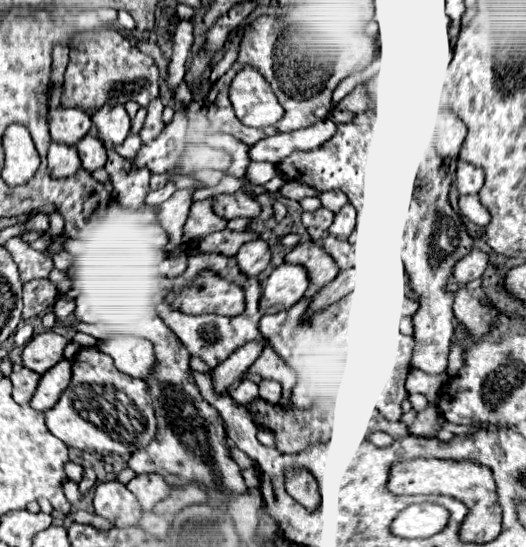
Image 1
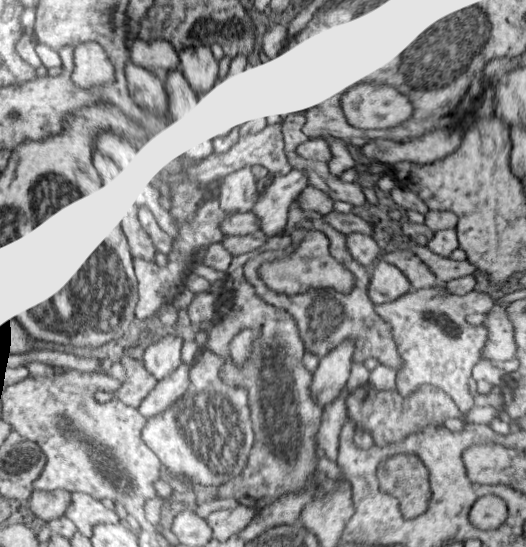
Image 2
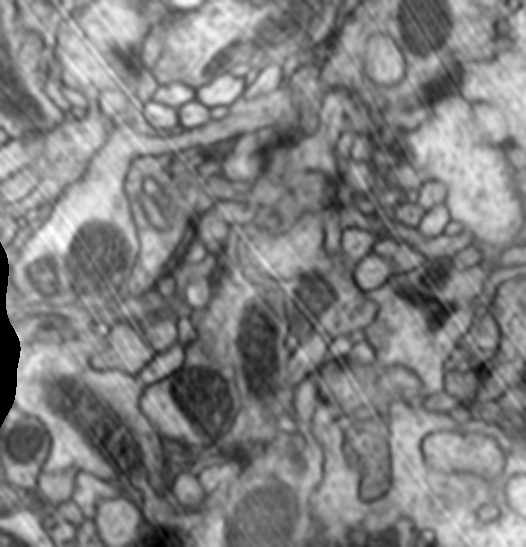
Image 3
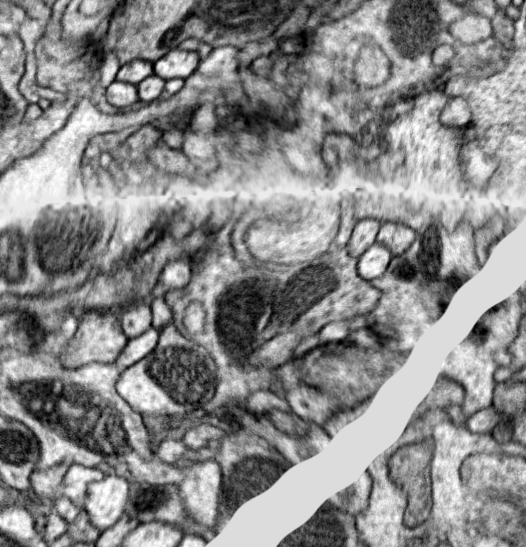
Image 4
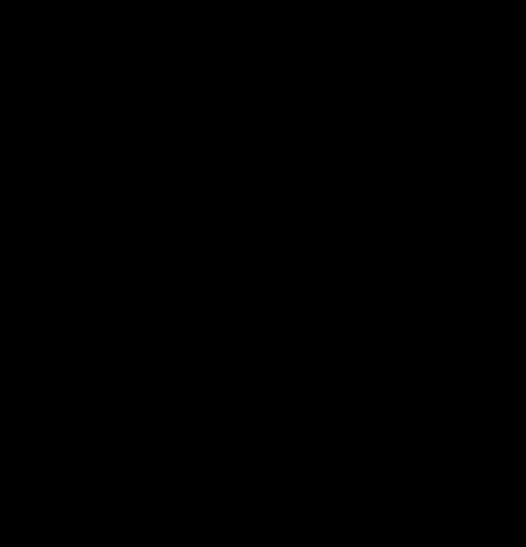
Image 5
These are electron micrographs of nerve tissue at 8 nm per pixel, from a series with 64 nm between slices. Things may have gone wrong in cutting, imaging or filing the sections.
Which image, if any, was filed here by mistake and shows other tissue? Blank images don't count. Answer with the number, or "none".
none

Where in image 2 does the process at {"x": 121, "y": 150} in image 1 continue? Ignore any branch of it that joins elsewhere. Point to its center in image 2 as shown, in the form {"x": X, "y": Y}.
{"x": 220, "y": 146}

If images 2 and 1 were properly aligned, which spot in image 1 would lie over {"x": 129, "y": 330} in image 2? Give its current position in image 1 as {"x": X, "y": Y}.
{"x": 7, "y": 335}

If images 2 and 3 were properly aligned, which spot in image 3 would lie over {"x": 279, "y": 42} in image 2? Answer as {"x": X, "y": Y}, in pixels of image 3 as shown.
{"x": 331, "y": 22}

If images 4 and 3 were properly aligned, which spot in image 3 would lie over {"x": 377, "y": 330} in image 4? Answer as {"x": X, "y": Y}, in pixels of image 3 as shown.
{"x": 374, "y": 342}

